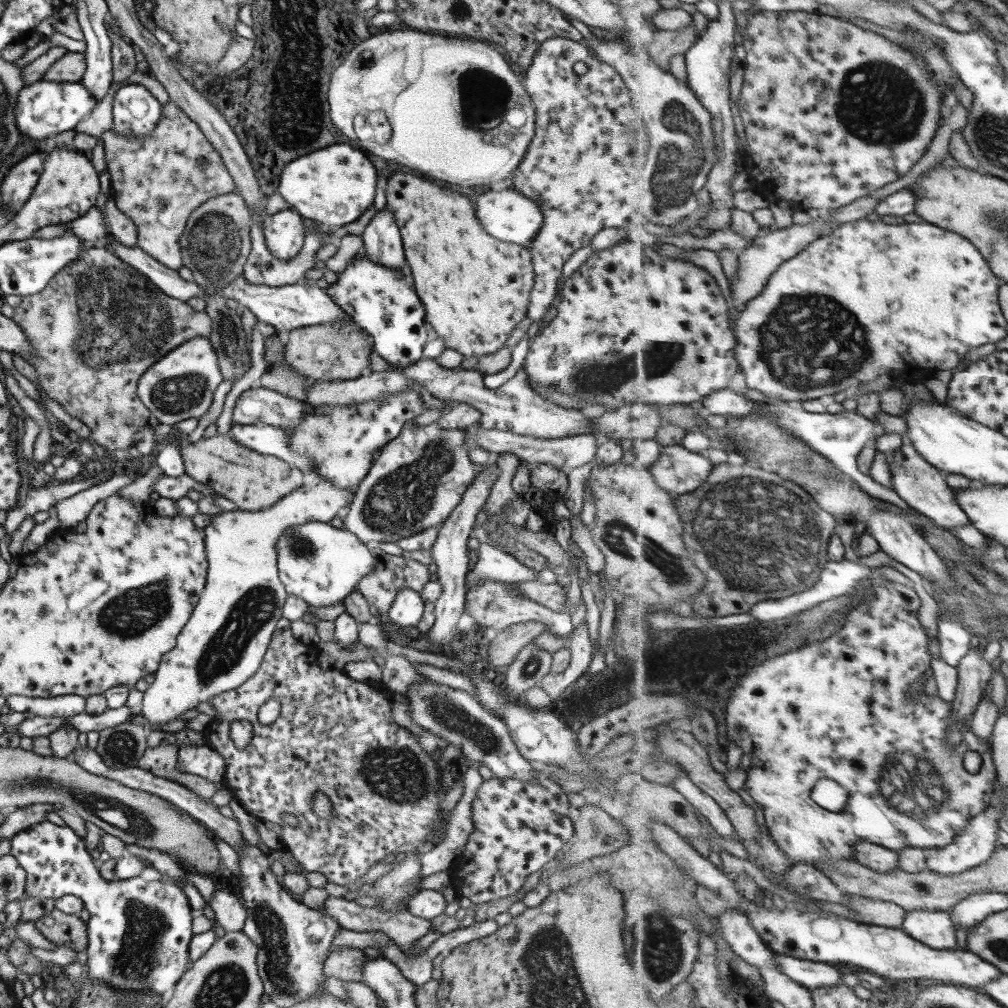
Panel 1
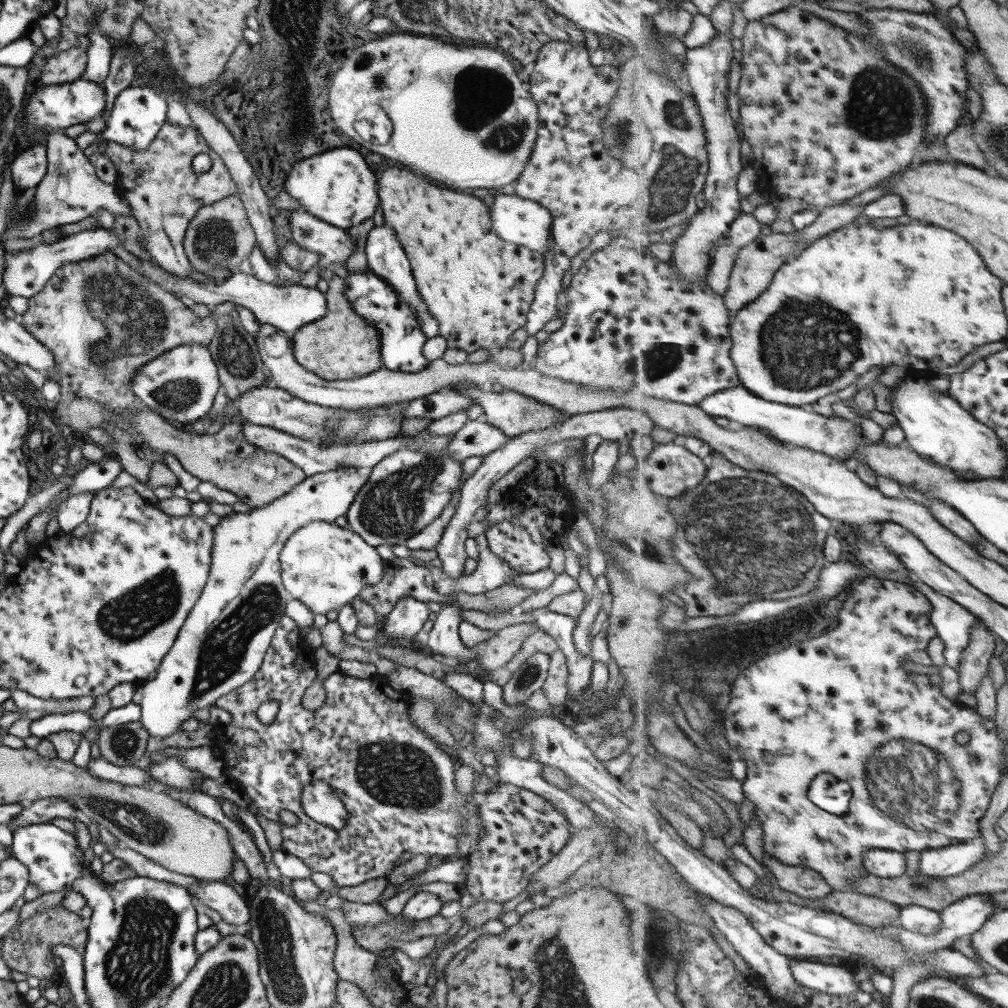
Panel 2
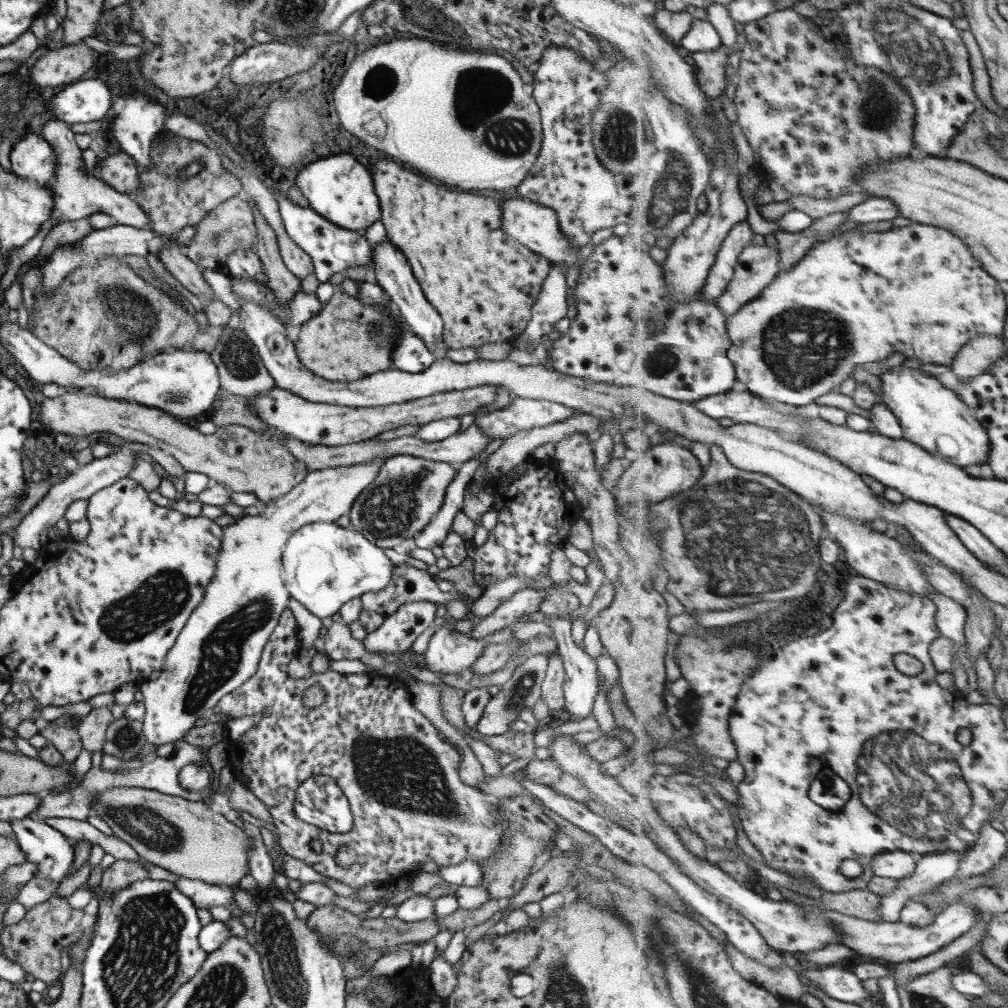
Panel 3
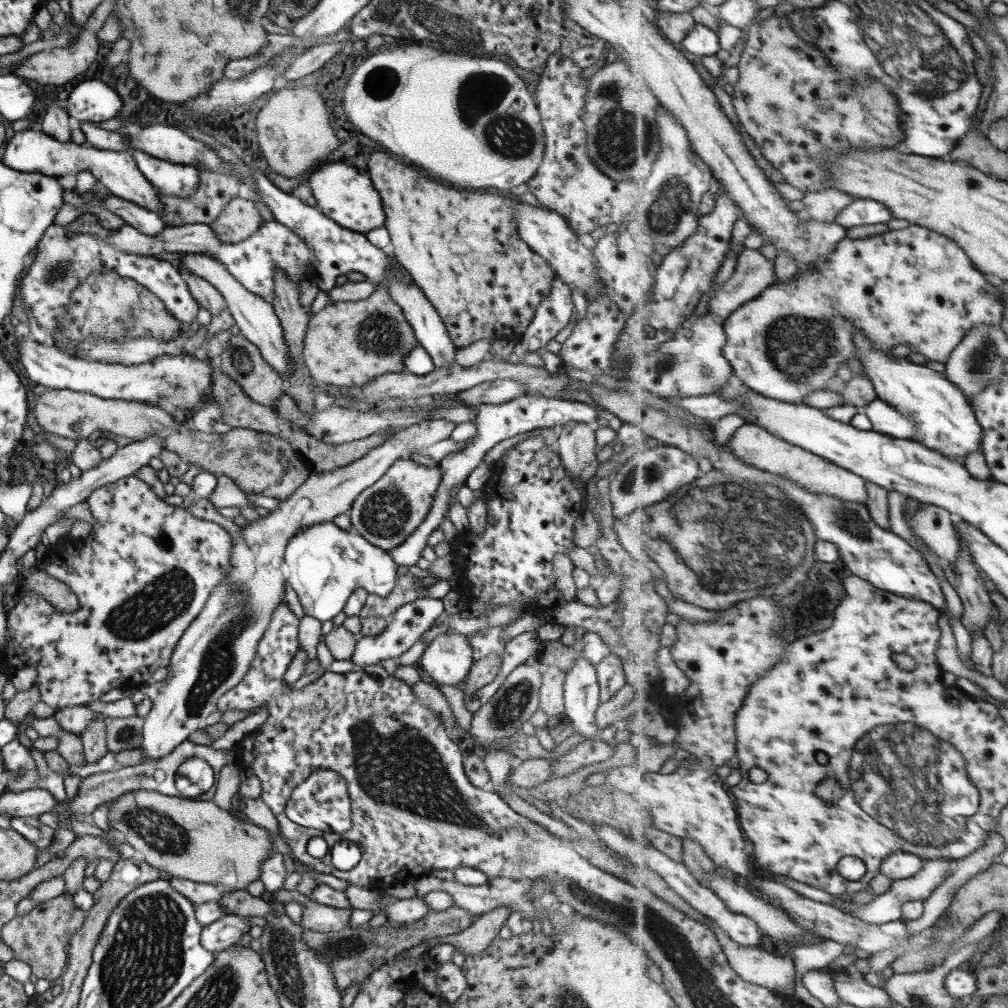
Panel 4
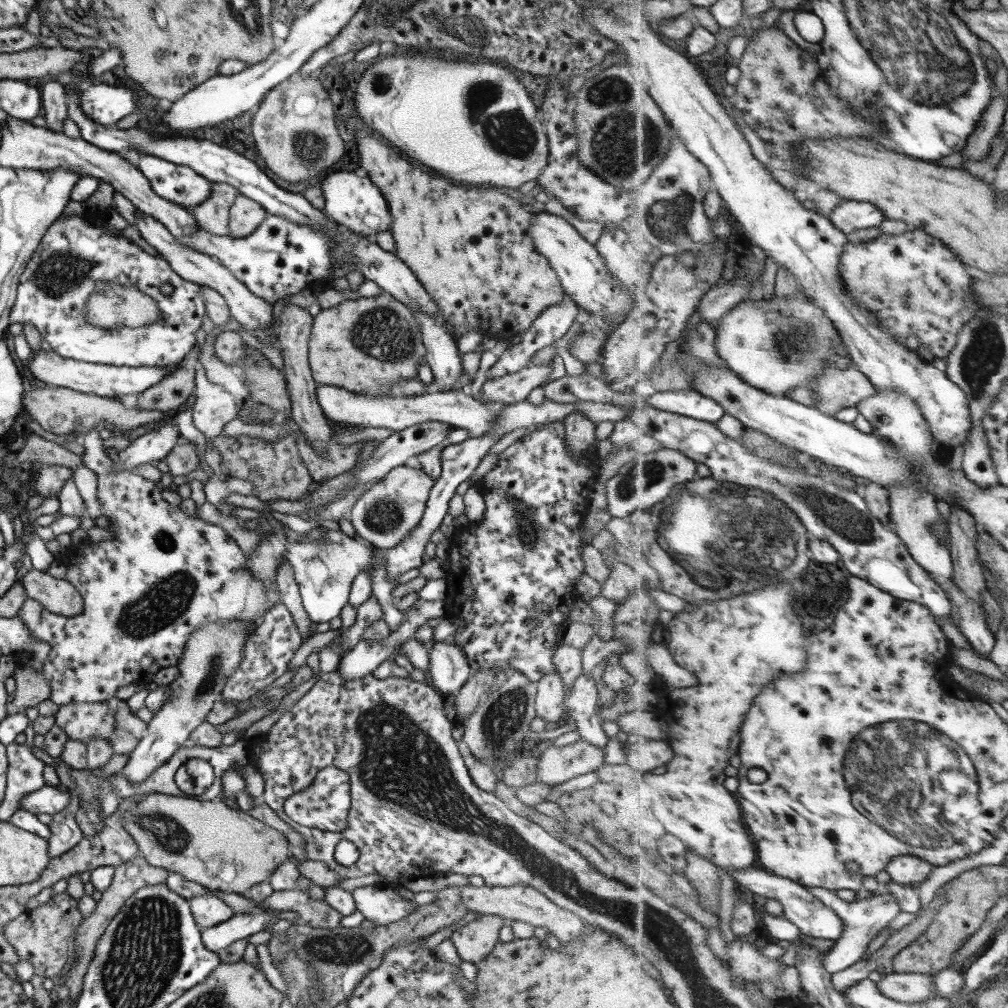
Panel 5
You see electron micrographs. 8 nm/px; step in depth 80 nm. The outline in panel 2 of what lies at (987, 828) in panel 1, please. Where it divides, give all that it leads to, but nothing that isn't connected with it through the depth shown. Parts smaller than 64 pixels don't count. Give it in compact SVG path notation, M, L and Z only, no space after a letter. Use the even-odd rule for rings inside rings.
M979 838L964 840L957 846L924 851L921 856L921 875L946 879L957 876L981 863L985 842Z

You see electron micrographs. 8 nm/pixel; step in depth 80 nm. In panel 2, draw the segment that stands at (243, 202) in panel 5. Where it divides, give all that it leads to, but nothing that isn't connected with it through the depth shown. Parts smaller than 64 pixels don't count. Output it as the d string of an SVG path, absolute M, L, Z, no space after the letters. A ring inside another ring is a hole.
M235 194L198 208L187 223L182 247L190 267L195 272L206 274L214 280L224 281L244 268L254 242L253 229L240 198Z

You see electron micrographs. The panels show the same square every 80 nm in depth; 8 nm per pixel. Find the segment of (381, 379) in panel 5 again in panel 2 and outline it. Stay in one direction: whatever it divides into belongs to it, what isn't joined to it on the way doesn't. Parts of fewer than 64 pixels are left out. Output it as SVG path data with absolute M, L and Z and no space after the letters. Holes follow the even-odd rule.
M333 275L327 282L324 292L328 297L328 312L323 318L318 318L305 326L300 326L290 339L290 350L293 359L303 369L315 374L319 379L351 380L383 369L379 355L379 331L370 322L359 316L343 296L344 281Z

